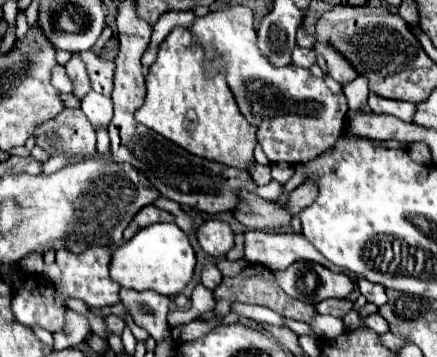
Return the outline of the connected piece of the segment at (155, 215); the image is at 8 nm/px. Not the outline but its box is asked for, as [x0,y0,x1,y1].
[123,206,175,240]

